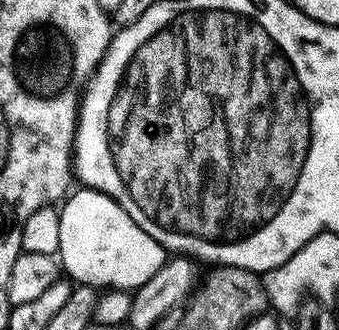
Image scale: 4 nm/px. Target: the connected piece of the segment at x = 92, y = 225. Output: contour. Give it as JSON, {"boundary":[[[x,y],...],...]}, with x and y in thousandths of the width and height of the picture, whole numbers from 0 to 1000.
{"boundary":[[[218,573],[174,636],[168,770],[189,827],[195,818],[201,839],[242,867],[401,885],[490,797],[493,764],[333,600],[295,576],[236,573]]]}

